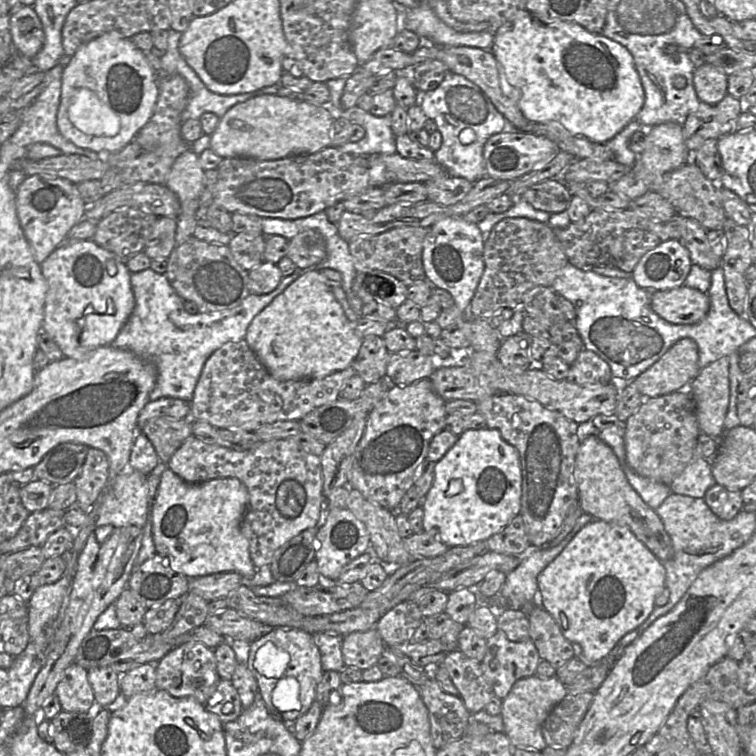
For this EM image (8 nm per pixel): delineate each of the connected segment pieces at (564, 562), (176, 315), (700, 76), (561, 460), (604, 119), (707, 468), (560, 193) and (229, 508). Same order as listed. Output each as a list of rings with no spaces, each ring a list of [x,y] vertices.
[[[593,519],[539,573],[538,603],[554,618],[563,636],[578,648],[578,655],[593,665],[604,661],[625,634],[648,618],[656,607],[656,598],[666,587],[665,581],[666,569],[662,562],[629,528]]]
[[[151,268],[131,273],[134,309],[110,345],[131,351],[156,367],[156,383],[149,394],[150,401],[178,398],[191,402],[203,366],[213,352],[227,342],[244,340],[254,317],[305,271],[296,268],[292,275],[282,277],[272,292],[265,295],[249,294],[234,308],[196,315],[185,311],[182,298],[177,295],[165,275],[158,274]]]
[[[707,62],[695,68],[693,82],[701,102],[716,104],[728,94],[728,76]]]
[[[496,394],[477,405],[477,412],[484,416],[486,427],[497,429],[503,440],[519,453],[522,472],[520,515],[531,547],[547,546],[556,536],[568,510],[579,503],[574,469],[582,429],[559,412],[521,395]]]
[[[526,9],[520,10],[494,33],[491,52],[503,68],[507,82],[518,89],[517,105],[528,121],[559,123],[573,136],[605,144],[636,119],[644,105],[645,92],[630,51],[575,22],[545,22]]]
[[[697,442],[697,450],[694,453],[691,461],[687,464],[684,470],[670,483],[669,488],[671,489],[672,493],[691,496],[695,498],[704,498],[706,491],[715,484],[716,481],[712,475],[711,462],[702,457],[702,455],[698,450],[698,442]]]
[[[554,178],[528,187],[520,196],[535,209],[550,214],[565,211],[572,199],[567,185]]]
[[[167,467],[153,508],[153,540],[157,553],[168,557],[172,568],[188,578],[237,572],[244,579],[251,579],[257,568],[251,559],[249,542],[241,531],[248,503],[247,487],[238,478],[187,483]]]

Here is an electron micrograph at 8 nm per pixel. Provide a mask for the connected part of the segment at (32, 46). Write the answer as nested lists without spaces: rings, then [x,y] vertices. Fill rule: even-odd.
[[[23,6],[10,17],[13,42],[25,57],[33,58],[44,43],[42,23],[32,6]]]

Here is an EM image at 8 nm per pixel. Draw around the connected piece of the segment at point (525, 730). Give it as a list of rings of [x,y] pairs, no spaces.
[[[535,674],[516,681],[502,702],[501,716],[505,734],[510,741],[521,749],[544,750],[547,744],[542,733],[542,726],[553,708],[564,699],[567,693],[566,686],[556,676],[542,678]]]

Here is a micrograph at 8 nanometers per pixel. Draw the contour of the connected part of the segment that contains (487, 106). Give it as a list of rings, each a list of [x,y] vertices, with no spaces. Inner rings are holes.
[[[447,71],[441,84],[435,90],[423,93],[416,104],[428,119],[435,121],[437,130],[442,134],[442,144],[435,152],[435,161],[444,167],[447,174],[465,178],[473,184],[486,177],[485,143],[492,135],[514,127],[481,88],[464,76]]]

